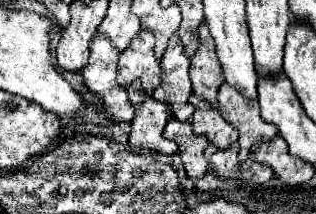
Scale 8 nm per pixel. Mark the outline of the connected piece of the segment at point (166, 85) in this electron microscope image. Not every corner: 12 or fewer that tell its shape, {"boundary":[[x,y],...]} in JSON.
{"boundary":[[173,35],[161,57],[163,77],[153,97],[189,121],[189,57]]}

